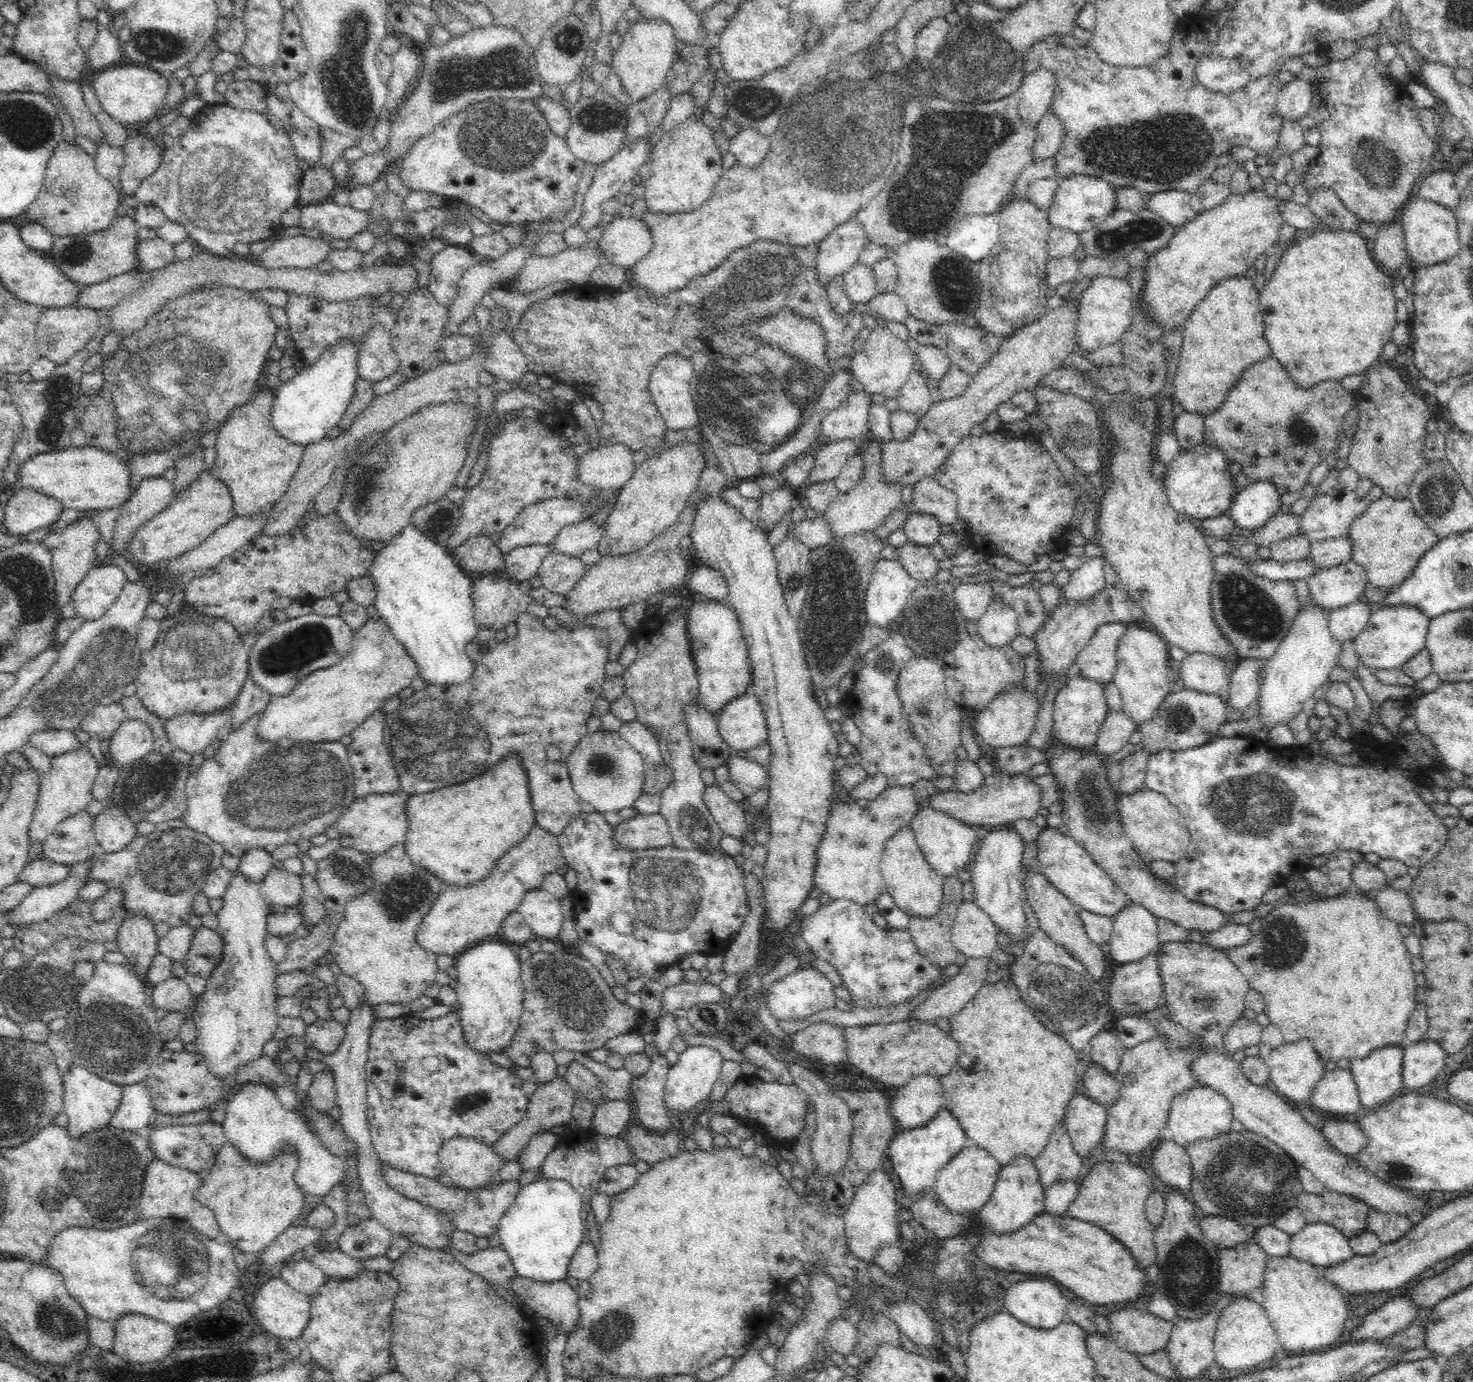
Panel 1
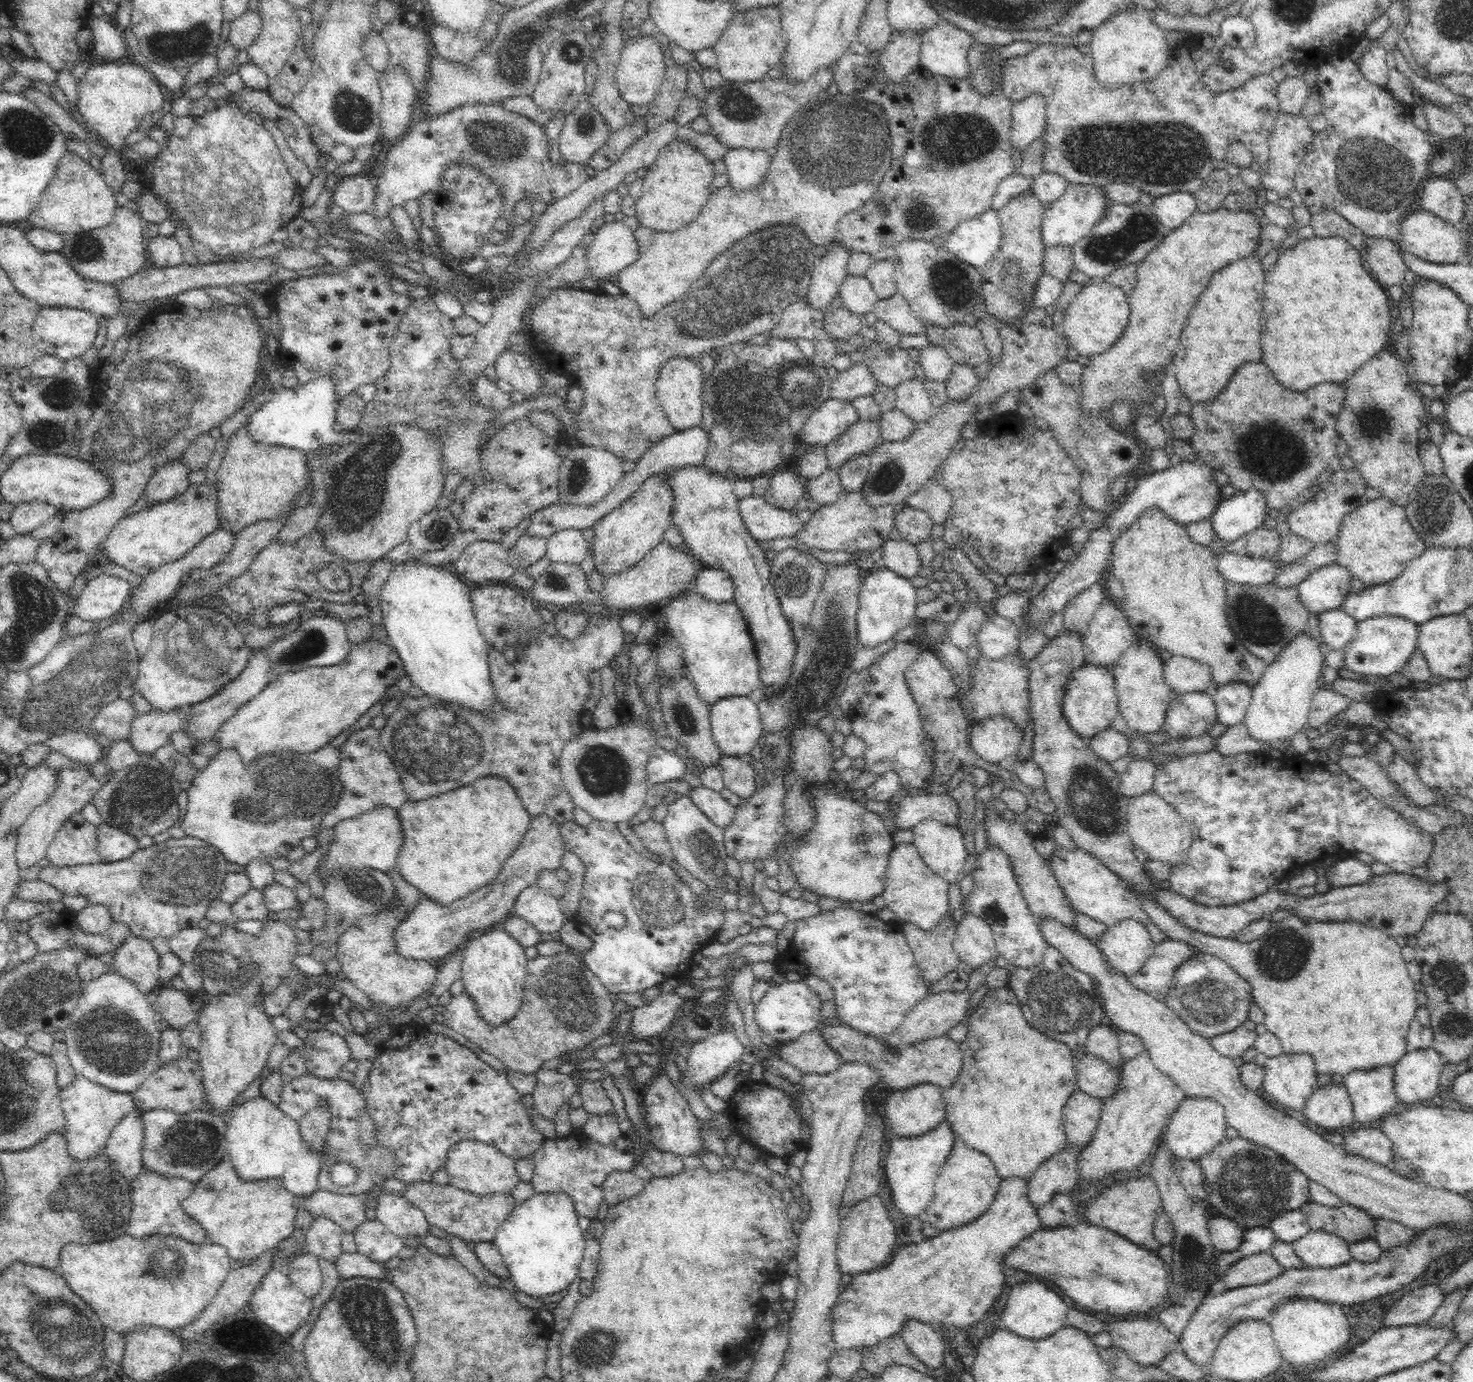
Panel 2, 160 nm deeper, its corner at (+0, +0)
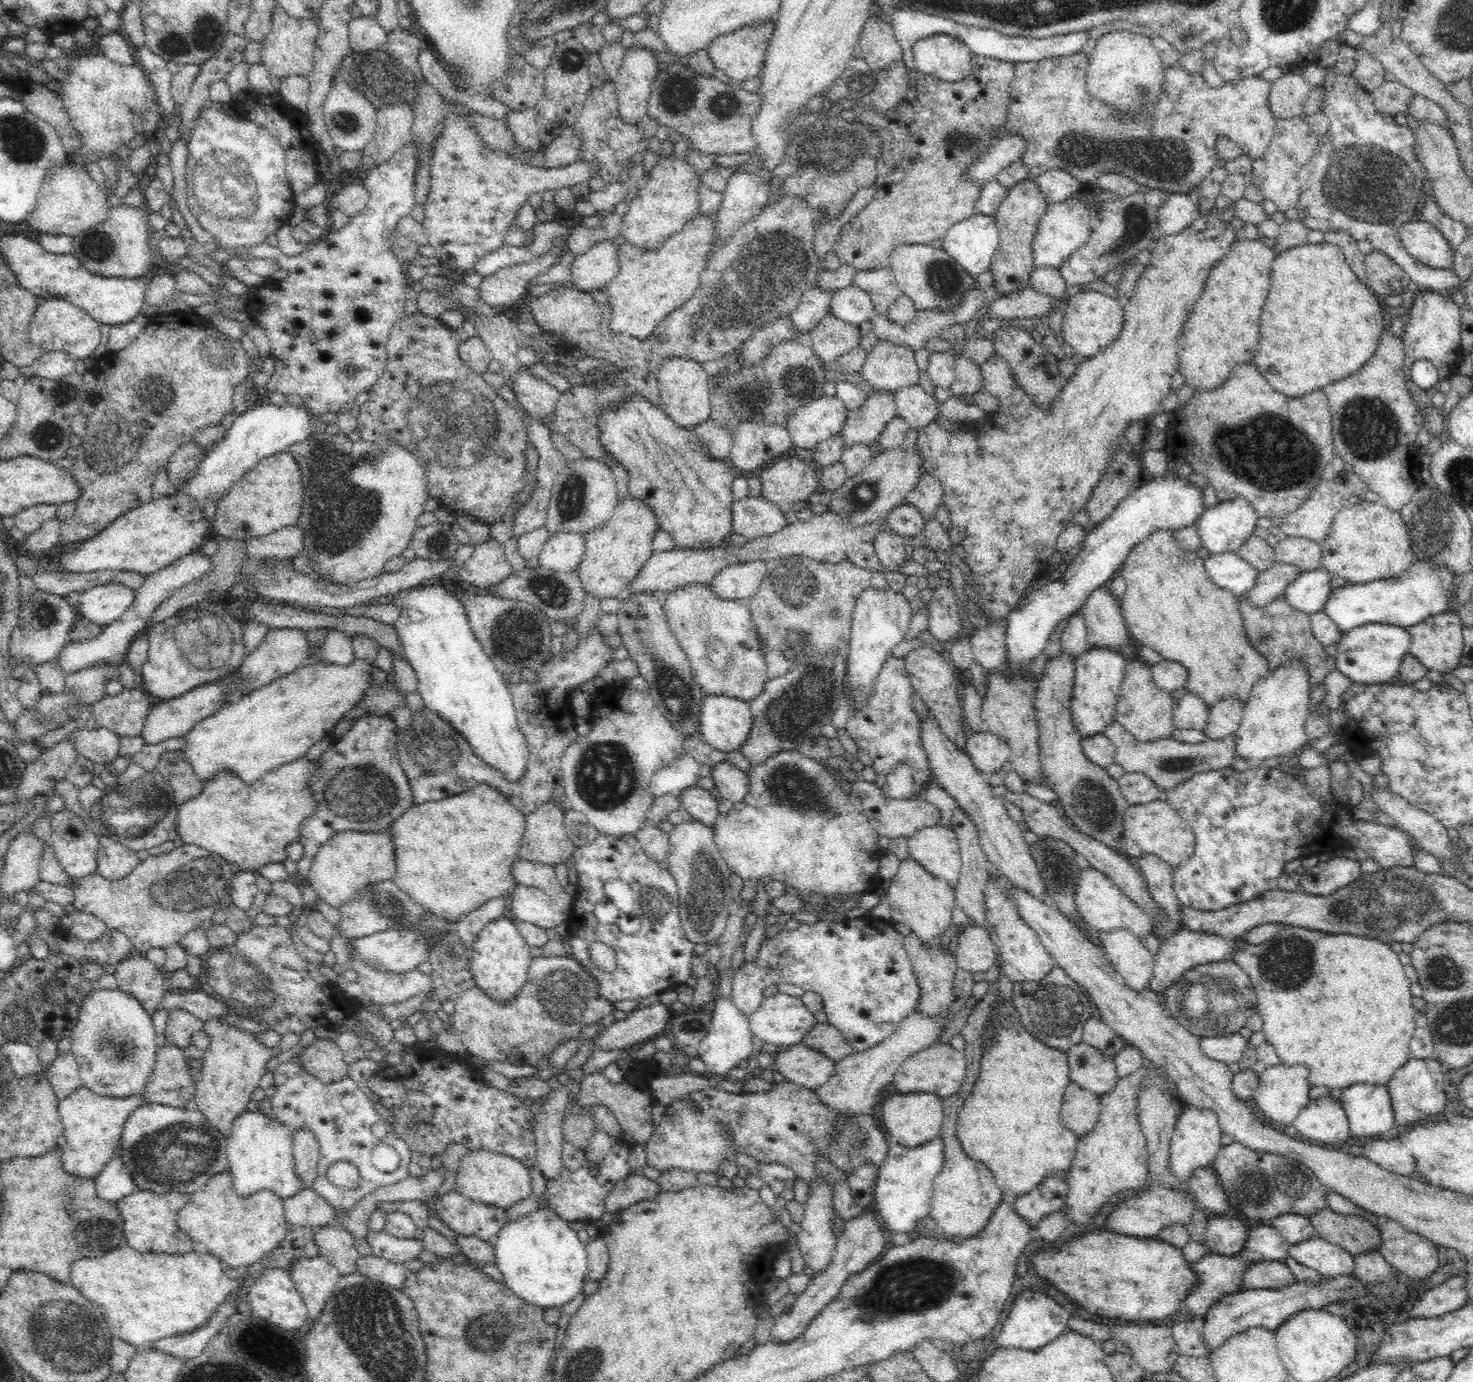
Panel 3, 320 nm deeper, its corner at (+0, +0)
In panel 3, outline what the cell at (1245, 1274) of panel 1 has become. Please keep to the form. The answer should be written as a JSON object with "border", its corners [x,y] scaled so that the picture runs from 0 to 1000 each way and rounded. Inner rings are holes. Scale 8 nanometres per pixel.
{"border":[[[872,912],[850,913],[843,923],[843,932],[870,932],[878,929],[881,925]]]}

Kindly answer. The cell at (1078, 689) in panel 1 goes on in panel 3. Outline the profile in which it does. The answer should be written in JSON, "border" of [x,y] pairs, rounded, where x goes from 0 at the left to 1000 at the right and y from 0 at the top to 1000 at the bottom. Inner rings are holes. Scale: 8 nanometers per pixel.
{"border":[[[740,469],[730,478],[730,488],[727,506],[727,518],[732,531],[735,534],[749,530],[756,522],[758,509],[760,504],[760,496],[763,491],[764,478],[762,473],[754,469]]]}

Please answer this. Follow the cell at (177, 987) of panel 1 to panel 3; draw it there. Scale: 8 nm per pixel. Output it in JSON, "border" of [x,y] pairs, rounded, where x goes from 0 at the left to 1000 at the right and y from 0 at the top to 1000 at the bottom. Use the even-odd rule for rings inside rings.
{"border":[[[123,729],[114,732],[113,742],[112,754],[123,759],[129,758],[129,750],[134,745],[138,745],[138,739]]]}

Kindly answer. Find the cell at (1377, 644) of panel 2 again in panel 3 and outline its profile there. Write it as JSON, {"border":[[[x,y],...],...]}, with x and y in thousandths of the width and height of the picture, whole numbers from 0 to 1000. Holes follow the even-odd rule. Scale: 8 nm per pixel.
{"border":[[[932,450],[914,457],[908,466],[906,483],[921,495],[942,494],[948,489],[952,477],[957,472],[959,460],[955,454]]]}

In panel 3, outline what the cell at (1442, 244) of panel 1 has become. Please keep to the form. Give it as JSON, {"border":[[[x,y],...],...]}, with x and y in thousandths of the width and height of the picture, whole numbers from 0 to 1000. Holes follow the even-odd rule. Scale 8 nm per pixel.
{"border":[[[956,161],[950,164],[952,178],[959,187],[972,194],[986,194],[987,182],[969,161]]]}

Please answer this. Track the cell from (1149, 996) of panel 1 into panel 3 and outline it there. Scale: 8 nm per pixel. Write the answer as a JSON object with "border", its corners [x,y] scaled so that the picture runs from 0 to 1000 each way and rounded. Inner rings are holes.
{"border":[[[802,671],[799,675],[793,677],[790,682],[788,682],[787,688],[783,692],[783,705],[779,711],[779,715],[785,719],[790,719],[792,715],[811,699],[819,698],[819,696],[835,695],[836,689],[839,687],[841,682],[839,680],[831,679],[827,676]]]}

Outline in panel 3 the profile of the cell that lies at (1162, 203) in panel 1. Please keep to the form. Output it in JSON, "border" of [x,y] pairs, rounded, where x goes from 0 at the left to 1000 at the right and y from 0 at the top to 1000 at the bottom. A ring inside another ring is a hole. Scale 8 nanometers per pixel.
{"border":[[[792,140],[785,151],[785,161],[790,170],[802,169],[814,154],[809,144],[806,140]]]}

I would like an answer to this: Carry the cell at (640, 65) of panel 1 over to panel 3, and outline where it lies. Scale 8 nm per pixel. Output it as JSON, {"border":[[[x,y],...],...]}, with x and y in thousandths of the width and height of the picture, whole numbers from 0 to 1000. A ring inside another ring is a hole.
{"border":[[[430,33],[423,41],[418,64],[420,82],[424,89],[432,90],[439,84],[441,66],[447,52],[445,38]]]}

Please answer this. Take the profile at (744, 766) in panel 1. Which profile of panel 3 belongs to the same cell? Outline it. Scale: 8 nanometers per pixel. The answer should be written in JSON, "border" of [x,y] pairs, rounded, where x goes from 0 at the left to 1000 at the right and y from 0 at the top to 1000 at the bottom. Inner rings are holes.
{"border":[[[489,551],[483,555],[485,571],[487,575],[496,580],[502,580],[508,574],[507,558],[501,556],[494,551]]]}

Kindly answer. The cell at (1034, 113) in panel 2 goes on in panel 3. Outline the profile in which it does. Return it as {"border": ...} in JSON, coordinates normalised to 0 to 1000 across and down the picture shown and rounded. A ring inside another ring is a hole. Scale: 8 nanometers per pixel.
{"border":[[[688,96],[679,100],[674,107],[665,113],[665,116],[663,119],[660,119],[656,123],[654,130],[658,129],[661,132],[669,134],[673,129],[676,129],[678,124],[693,115],[697,106],[698,106],[698,103]]]}

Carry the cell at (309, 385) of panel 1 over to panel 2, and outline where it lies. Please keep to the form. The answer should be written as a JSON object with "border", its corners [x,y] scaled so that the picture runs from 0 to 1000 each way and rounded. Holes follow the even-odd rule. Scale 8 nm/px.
{"border":[[[222,270],[208,278],[202,278],[199,281],[187,279],[187,284],[184,289],[172,298],[166,307],[166,311],[170,315],[170,318],[179,320],[183,323],[204,325],[206,327],[215,326],[220,322],[232,321],[231,314],[225,309],[229,289],[227,287],[227,276],[225,272],[225,270]]]}

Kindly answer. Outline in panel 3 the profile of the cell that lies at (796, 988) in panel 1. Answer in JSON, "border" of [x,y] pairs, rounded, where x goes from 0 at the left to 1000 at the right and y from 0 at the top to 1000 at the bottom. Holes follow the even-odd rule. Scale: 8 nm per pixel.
{"border":[[[527,719],[519,722],[517,726],[508,736],[508,742],[512,750],[517,753],[527,756],[529,759],[542,755],[555,740],[553,734],[549,732],[543,721]]]}

